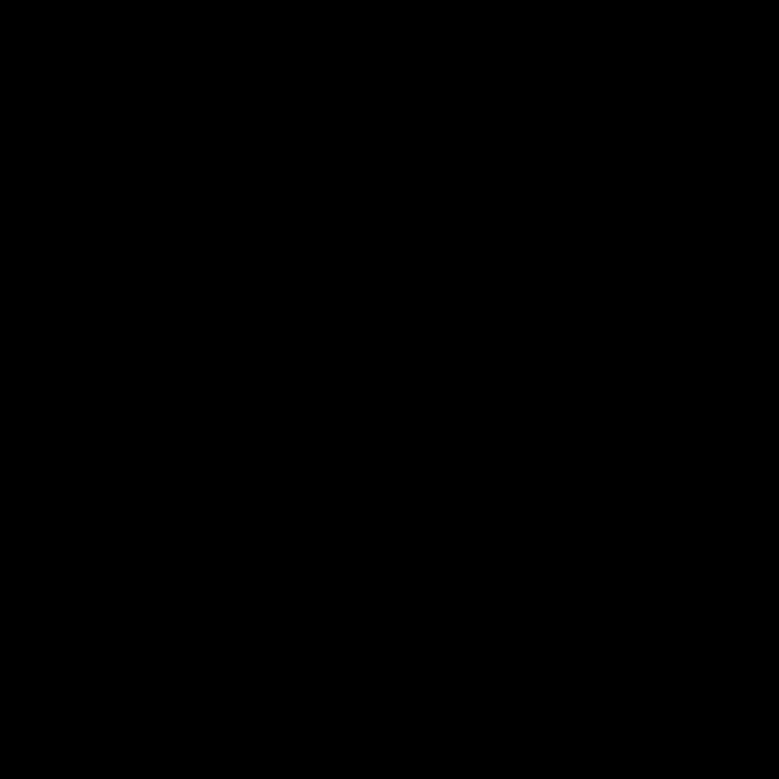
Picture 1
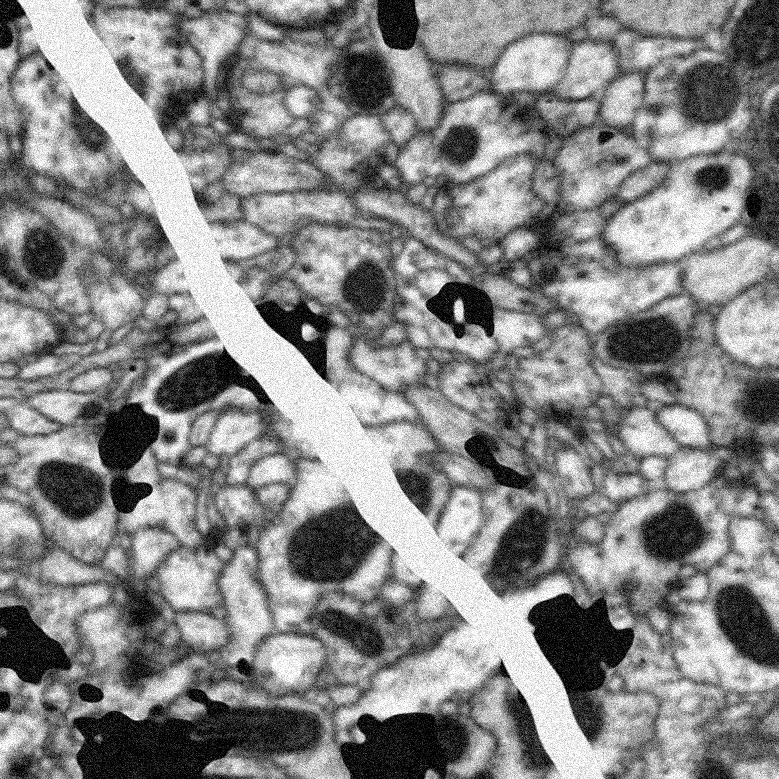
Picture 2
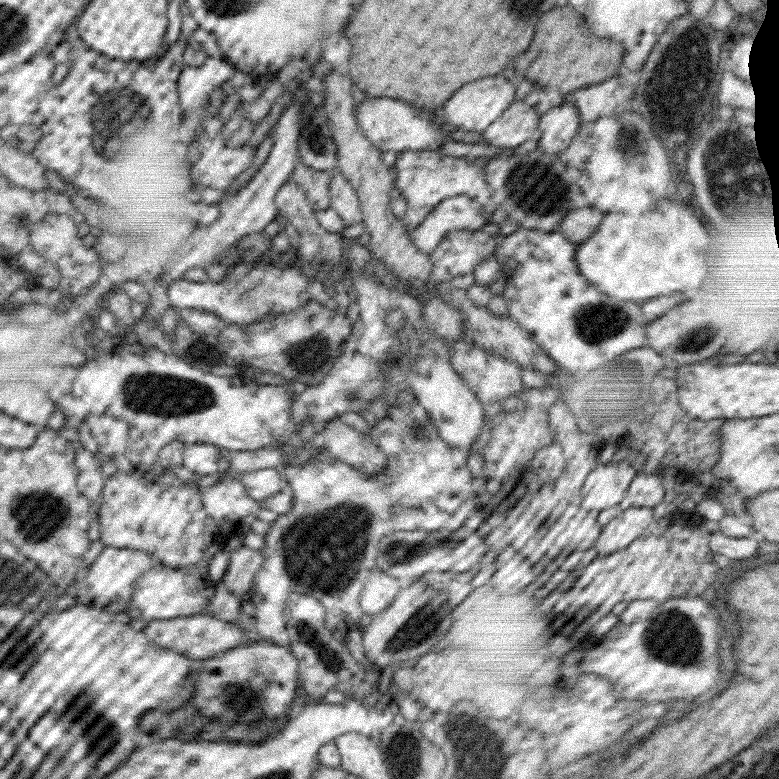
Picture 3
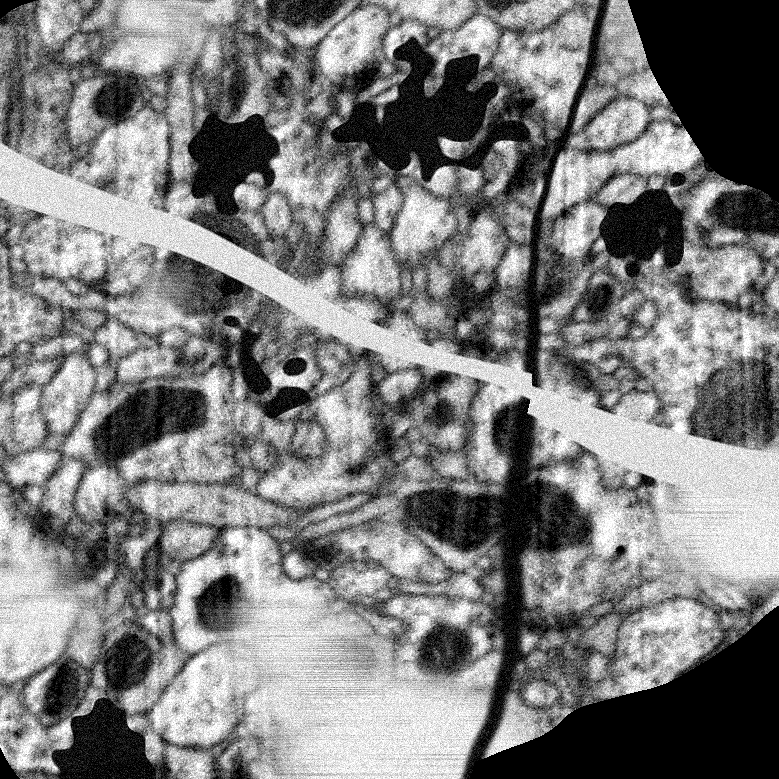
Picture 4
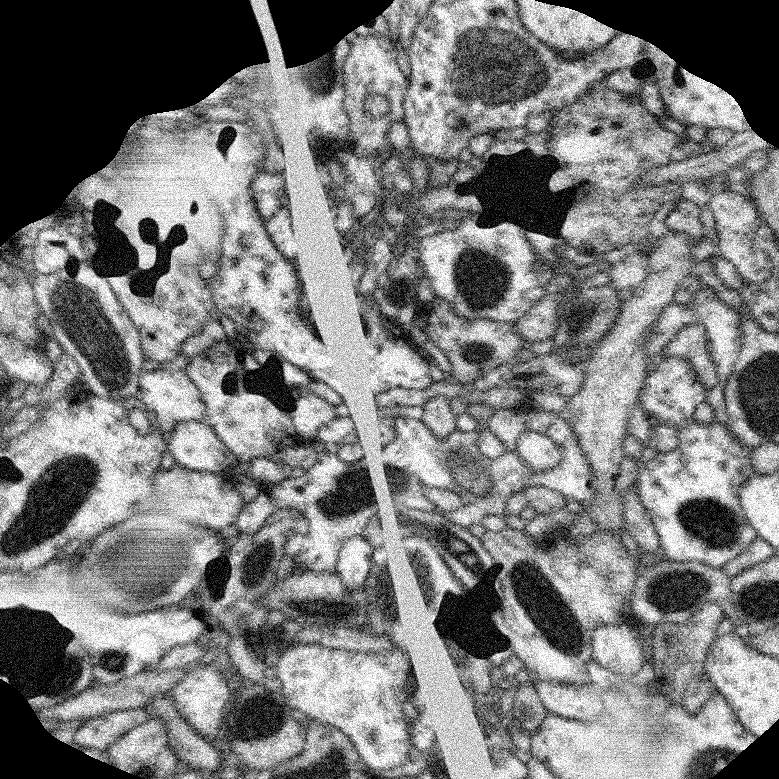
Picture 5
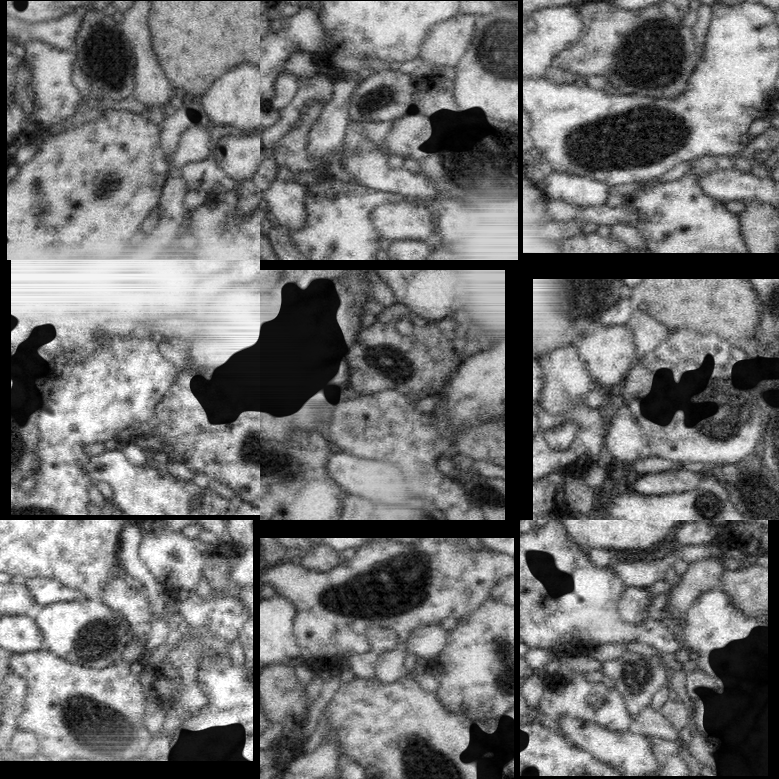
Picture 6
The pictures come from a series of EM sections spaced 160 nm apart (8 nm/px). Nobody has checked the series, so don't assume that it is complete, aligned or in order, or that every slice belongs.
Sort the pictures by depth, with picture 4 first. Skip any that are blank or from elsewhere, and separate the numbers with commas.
4, 5, 3, 2, 6

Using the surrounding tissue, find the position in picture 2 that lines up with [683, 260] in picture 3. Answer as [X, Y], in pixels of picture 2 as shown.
[737, 195]

